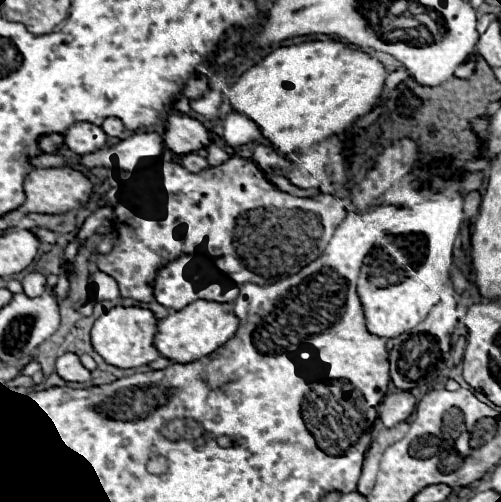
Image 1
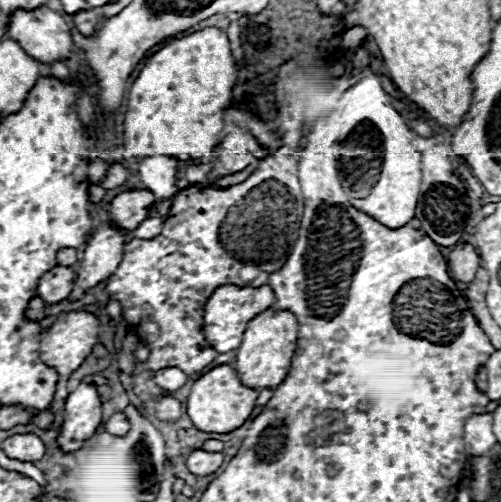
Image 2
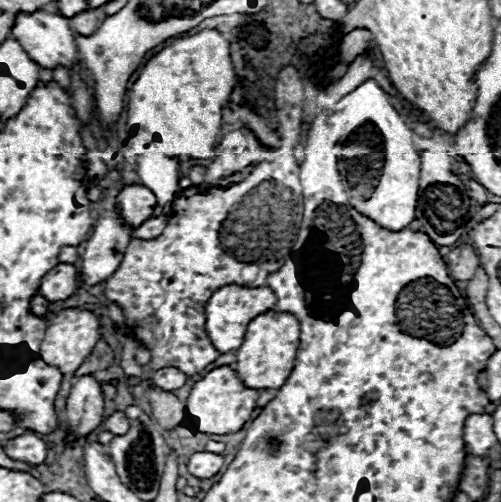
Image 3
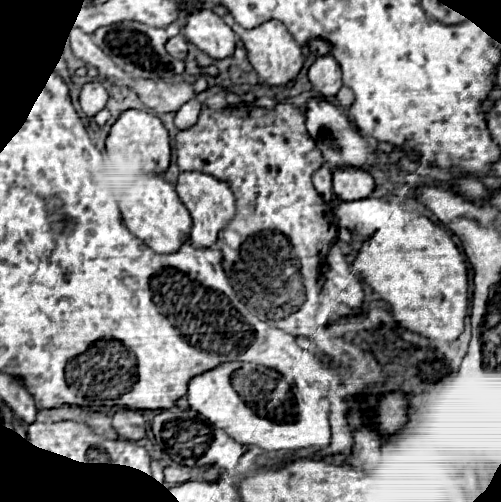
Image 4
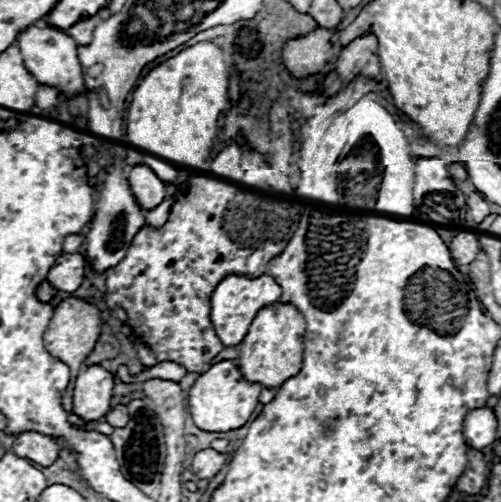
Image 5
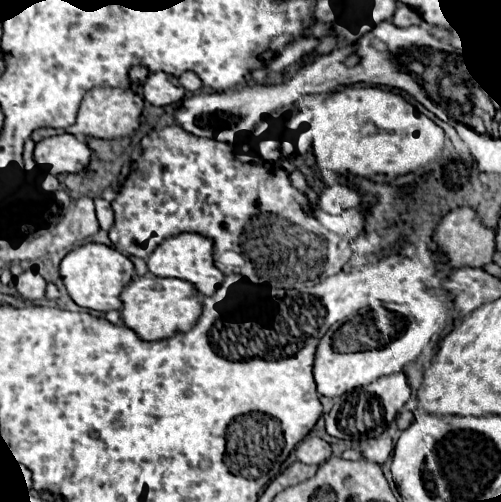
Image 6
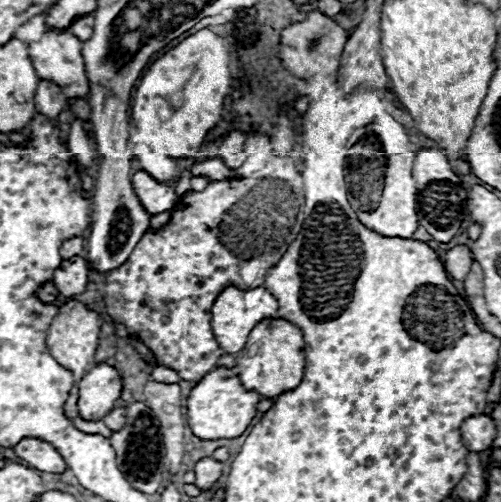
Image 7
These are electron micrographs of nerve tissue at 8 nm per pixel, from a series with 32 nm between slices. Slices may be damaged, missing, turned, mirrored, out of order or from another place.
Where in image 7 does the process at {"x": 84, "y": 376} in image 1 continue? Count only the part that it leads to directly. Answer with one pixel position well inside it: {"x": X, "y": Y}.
{"x": 208, "y": 472}

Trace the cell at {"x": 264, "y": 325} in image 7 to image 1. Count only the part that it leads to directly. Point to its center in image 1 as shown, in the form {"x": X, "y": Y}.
{"x": 199, "y": 329}

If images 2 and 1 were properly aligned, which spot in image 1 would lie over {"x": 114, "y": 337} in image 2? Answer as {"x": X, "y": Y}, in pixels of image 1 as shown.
{"x": 93, "y": 218}

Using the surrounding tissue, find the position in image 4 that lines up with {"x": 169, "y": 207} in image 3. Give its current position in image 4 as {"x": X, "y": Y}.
{"x": 331, "y": 206}

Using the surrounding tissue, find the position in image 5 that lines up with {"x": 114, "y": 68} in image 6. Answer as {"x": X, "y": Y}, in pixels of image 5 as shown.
{"x": 34, "y": 310}

